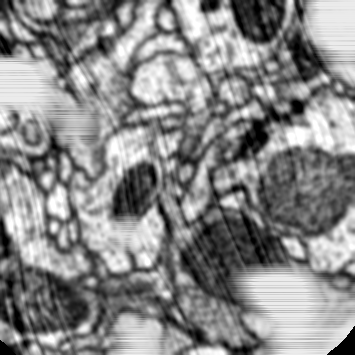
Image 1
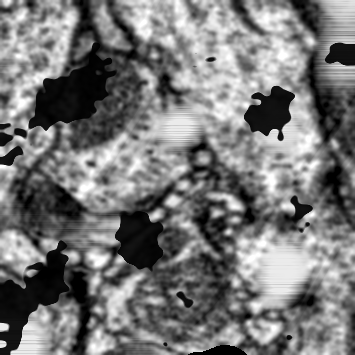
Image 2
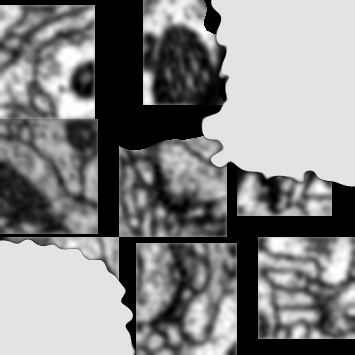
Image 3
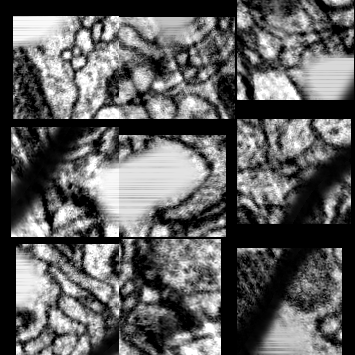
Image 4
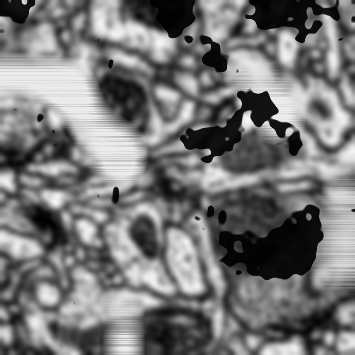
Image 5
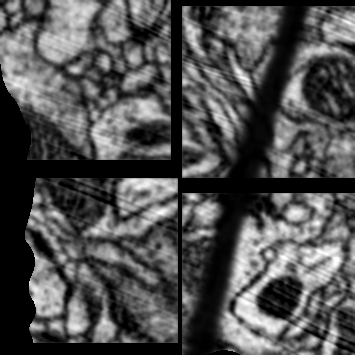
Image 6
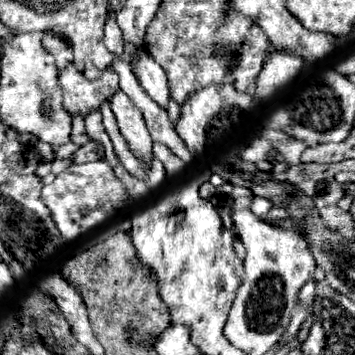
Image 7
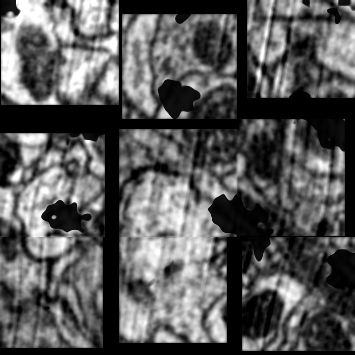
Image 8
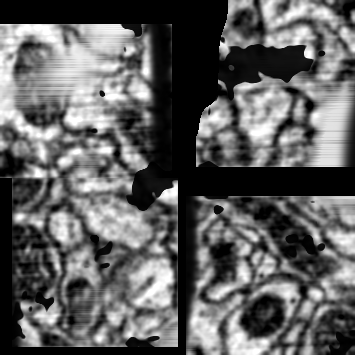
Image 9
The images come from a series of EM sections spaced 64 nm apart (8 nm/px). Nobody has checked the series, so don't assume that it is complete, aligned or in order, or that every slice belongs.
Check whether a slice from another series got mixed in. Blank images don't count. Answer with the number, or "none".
2

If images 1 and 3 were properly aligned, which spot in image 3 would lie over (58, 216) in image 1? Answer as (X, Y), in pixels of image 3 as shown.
(4, 119)

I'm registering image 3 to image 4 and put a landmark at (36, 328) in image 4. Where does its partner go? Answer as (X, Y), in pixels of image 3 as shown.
(266, 334)

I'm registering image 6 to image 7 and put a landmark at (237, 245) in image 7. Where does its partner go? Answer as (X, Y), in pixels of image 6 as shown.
(263, 252)

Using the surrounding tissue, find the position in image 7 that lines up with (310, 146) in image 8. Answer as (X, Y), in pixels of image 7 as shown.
(309, 116)

